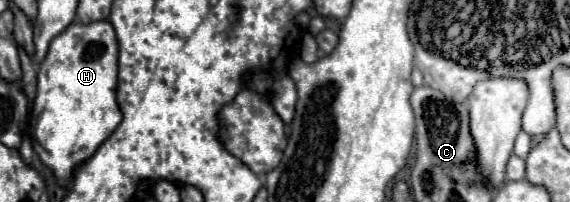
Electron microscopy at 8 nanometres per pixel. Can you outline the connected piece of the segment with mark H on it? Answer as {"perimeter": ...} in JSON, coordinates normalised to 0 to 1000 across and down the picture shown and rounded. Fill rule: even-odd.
{"perimeter":[[[168,99],[158,119],[126,109],[109,168],[102,168],[84,238],[81,287],[67,347],[67,446],[56,535],[53,683],[60,752],[74,812],[95,842],[95,871],[112,921],[126,881],[126,832],[140,792],[154,792],[161,752],[204,644],[211,614],[211,535],[204,535],[204,168],[189,99]]]}

